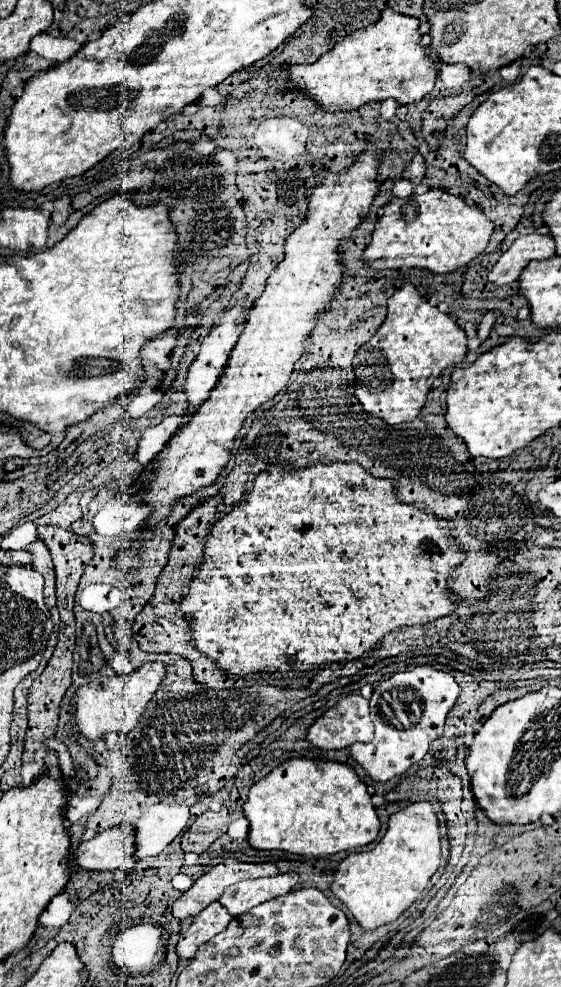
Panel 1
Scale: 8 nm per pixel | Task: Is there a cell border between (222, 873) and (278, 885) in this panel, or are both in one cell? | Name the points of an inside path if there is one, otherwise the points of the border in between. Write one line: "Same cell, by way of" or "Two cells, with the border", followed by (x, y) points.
Two cells, with the border (219, 901), (221, 894), (223, 894), (223, 892), (233, 884), (238, 884), (239, 882), (248, 879), (273, 877), (279, 873)

